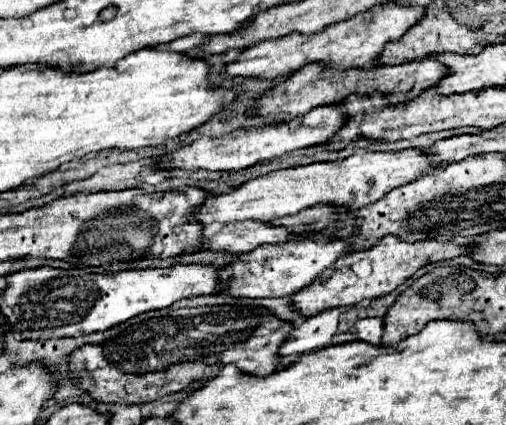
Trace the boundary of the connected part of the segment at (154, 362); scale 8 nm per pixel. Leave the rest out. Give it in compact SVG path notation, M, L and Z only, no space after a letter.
M183 308L129 328L123 326L123 330L107 342L85 344L73 350L69 356L69 372L71 380L87 390L95 402L151 402L215 376L225 364L235 364L243 374L273 374L277 370L277 350L287 340L291 328L289 322L277 320L265 308Z

